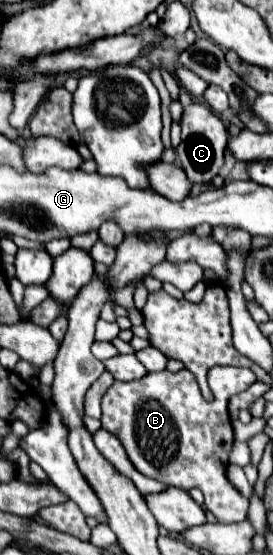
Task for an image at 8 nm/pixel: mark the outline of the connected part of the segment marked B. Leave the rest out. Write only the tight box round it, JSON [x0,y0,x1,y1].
[102,366,256,522]

